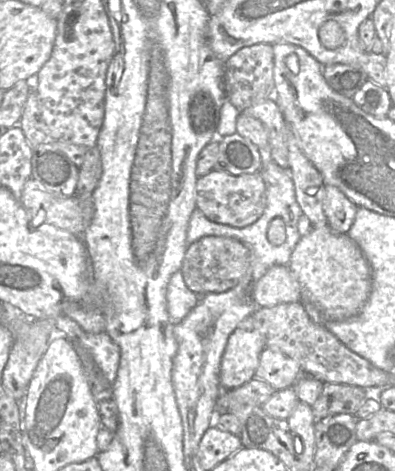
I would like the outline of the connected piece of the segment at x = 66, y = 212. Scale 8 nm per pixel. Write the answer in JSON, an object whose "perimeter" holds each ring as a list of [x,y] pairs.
{"perimeter":[[[30,177],[23,188],[21,204],[32,228],[38,230],[44,224],[53,225],[82,238],[84,219],[78,197],[53,195]]]}

